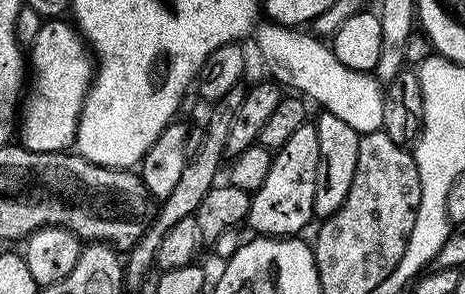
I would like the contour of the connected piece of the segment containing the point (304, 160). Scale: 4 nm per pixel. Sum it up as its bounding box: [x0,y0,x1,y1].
[246,123,320,237]

